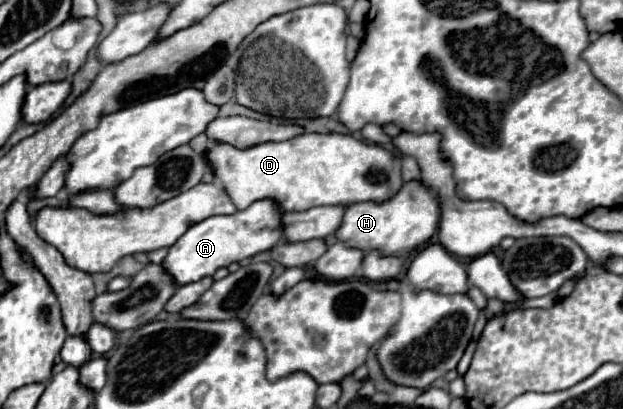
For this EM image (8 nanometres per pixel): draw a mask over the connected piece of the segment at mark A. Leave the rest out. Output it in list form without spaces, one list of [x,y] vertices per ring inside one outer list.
[[[261,199],[233,215],[209,217],[197,225],[191,225],[187,233],[181,235],[175,245],[169,247],[169,255],[163,265],[179,285],[211,277],[219,267],[229,267],[229,263],[233,261],[243,261],[281,243],[285,237],[283,215],[285,213],[277,201]]]

